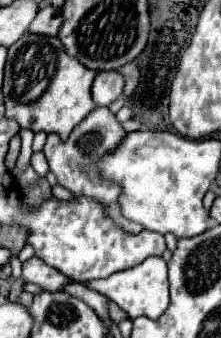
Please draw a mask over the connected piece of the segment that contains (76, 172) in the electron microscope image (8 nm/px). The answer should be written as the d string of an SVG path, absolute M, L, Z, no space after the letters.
M95 107L71 131L67 141L61 141L59 135L49 133L45 147L43 147L43 153L51 167L51 173L57 177L59 185L69 189L77 197L89 197L89 199L95 199L97 203L101 203L105 207L107 217L111 217L115 221L115 225L119 225L119 221L127 221L119 215L119 205L117 205L119 187L115 187L115 183L95 183L95 179L87 179L85 173L87 173L87 165L91 167L91 163L95 163L95 159L99 159L99 155L111 151L111 147L117 147L117 143L119 143L119 139L123 139L123 135L125 135L125 129L117 121L117 117L107 107Z

